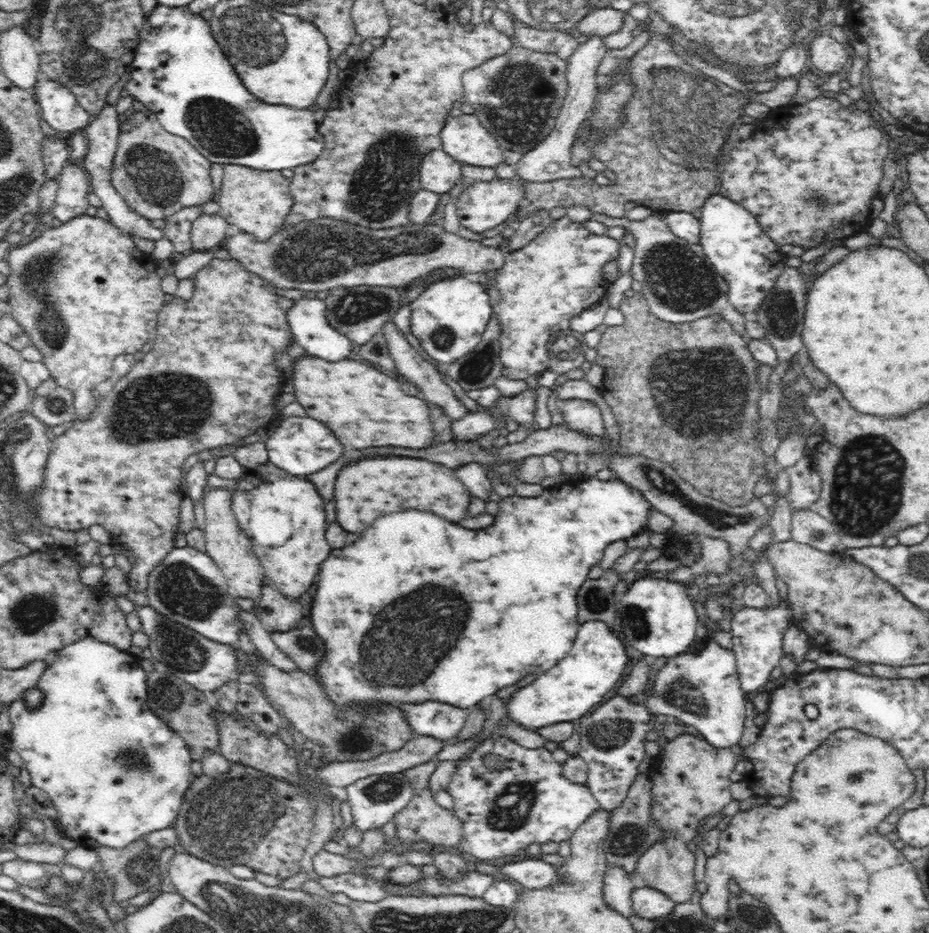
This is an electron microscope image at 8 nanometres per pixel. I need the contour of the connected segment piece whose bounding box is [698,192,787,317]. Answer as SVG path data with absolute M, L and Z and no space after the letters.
M720 192L712 193L704 200L698 219L701 224L700 244L714 270L728 283L729 304L737 312L752 317L762 304L764 294L772 288L774 279L787 268L784 266L786 256L748 210Z

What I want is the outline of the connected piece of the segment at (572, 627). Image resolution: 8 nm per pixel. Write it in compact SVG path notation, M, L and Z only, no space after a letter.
M588 478L578 480L578 484L563 482L546 488L538 496L526 497L514 493L501 497L497 504L498 509L494 520L480 530L462 528L430 512L400 510L400 514L384 514L384 518L378 518L376 522L368 524L368 528L360 534L356 542L352 542L352 546L332 550L332 558L328 558L328 562L324 562L324 570L320 570L320 578L316 582L316 594L312 598L314 608L310 608L312 629L327 644L325 658L317 665L318 672L310 675L324 687L330 701L334 701L338 707L350 703L358 703L364 707L379 707L392 704L398 706L400 703L420 703L431 699L470 710L483 698L488 701L491 695L497 694L498 690L516 684L527 674L539 675L556 666L560 658L568 656L568 650L572 649L579 630L577 597L580 587L588 579L588 571L595 564L599 564L602 552L610 542L638 535L647 528L645 516L648 508L651 507L637 490L622 480L614 478L608 481Z

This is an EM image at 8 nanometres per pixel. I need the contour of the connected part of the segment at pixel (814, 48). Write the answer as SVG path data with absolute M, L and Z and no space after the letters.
M829 35L814 36L807 45L808 62L824 72L836 74L844 68L848 57L845 47Z

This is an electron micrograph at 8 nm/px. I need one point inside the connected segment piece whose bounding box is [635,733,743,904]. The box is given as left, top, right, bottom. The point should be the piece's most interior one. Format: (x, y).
(694, 780)

